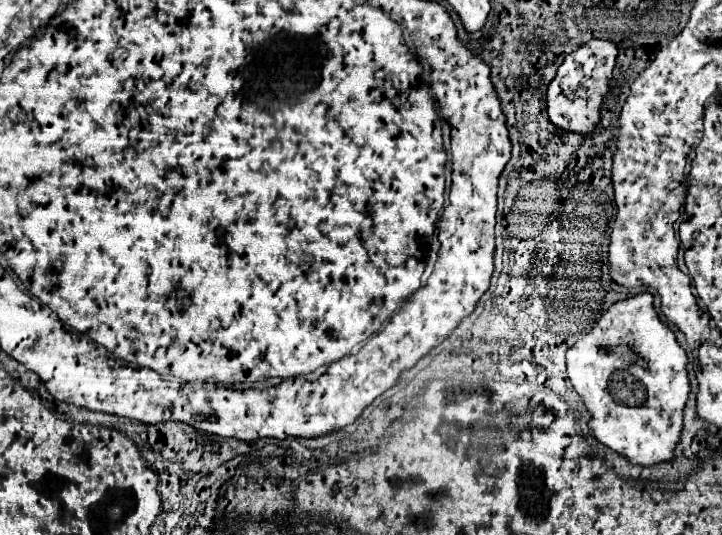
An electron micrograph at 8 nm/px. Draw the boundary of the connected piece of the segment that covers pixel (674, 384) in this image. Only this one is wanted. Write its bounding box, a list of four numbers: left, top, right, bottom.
[566,291,690,465]

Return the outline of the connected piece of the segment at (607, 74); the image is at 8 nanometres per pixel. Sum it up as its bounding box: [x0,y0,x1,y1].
[548,39,618,135]

